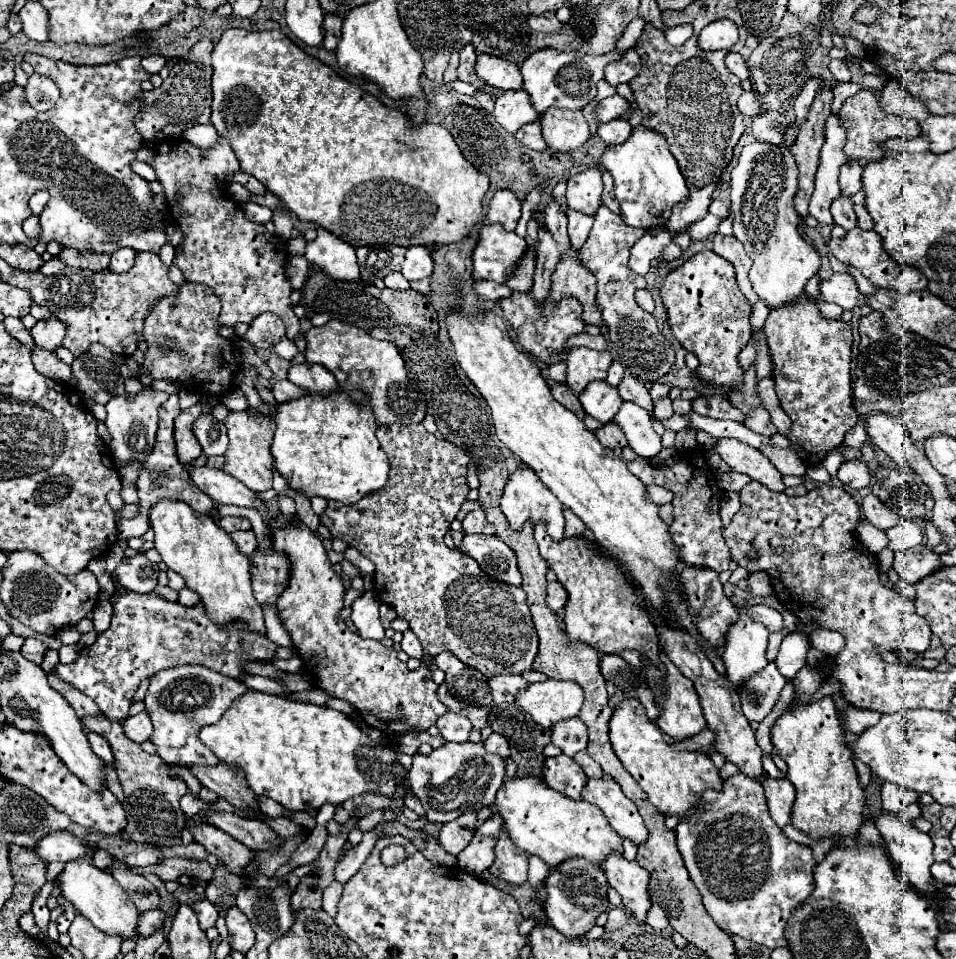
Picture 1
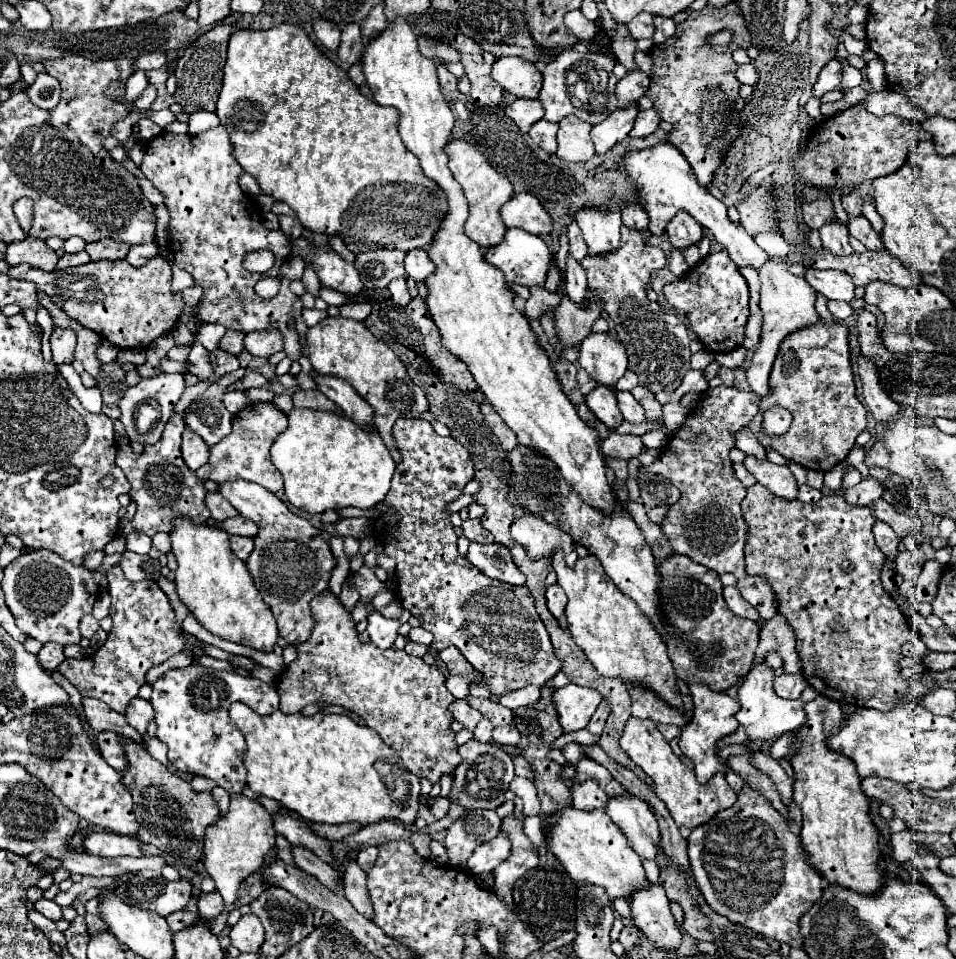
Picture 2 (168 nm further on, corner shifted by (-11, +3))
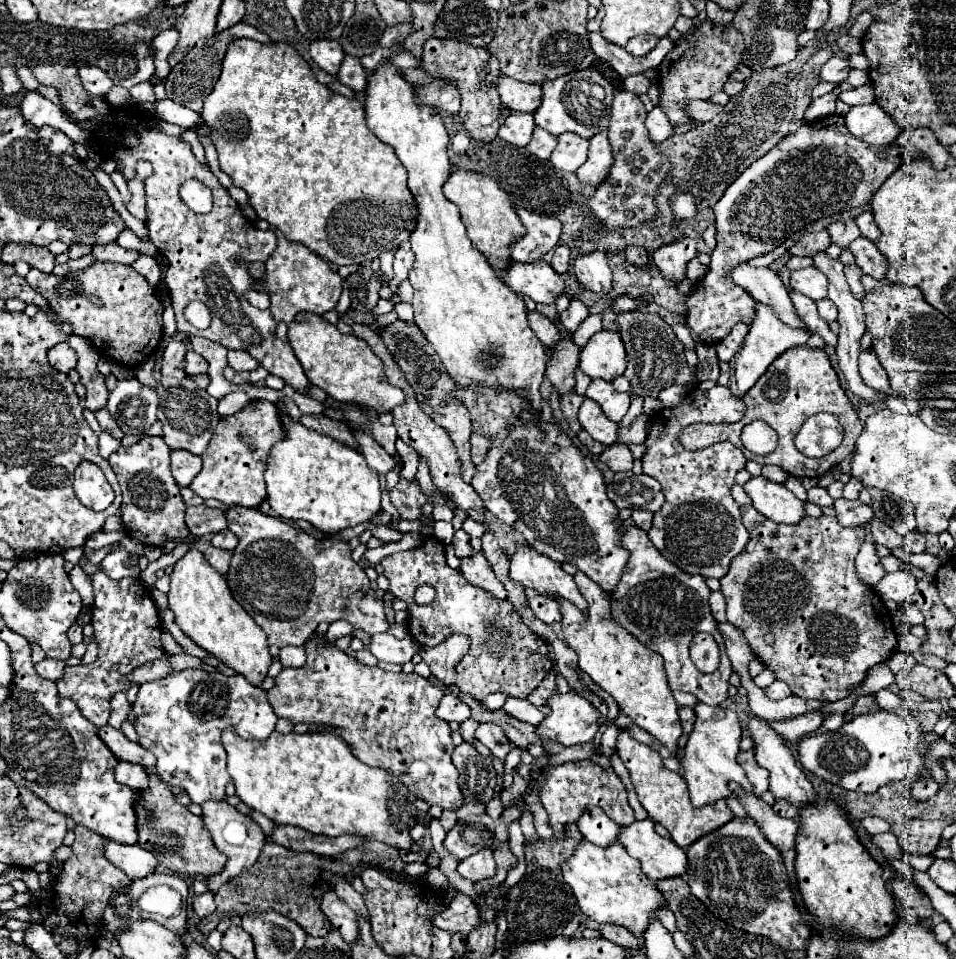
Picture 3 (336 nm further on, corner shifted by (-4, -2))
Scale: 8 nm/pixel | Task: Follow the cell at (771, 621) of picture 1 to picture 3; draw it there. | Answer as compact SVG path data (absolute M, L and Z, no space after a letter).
M713 591L710 595L710 611L718 623L726 621L726 601L722 591Z

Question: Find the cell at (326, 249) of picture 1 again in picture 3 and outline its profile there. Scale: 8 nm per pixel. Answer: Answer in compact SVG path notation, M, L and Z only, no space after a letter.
M280 237L276 251L266 261L266 277L258 285L254 285L254 289L270 291L270 311L274 319L290 323L298 311L310 311L318 315L332 311L342 295L342 277L324 259L316 257L304 245L290 243L288 239Z

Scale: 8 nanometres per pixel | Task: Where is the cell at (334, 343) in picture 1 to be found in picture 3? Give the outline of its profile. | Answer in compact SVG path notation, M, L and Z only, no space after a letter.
M306 313L302 321L288 323L288 343L302 363L308 381L322 387L336 401L360 403L374 409L378 415L390 413L394 407L404 403L404 391L388 381L380 357L372 353L368 343L356 335L342 335L336 325L328 323L320 315Z

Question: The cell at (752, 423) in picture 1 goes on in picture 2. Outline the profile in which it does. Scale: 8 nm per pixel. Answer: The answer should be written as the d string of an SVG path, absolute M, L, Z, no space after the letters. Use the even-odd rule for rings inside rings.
M817 322L783 342L769 376L769 394L761 398L759 414L745 428L757 437L763 448L773 448L783 458L807 470L827 472L845 460L865 426L867 412L855 396L847 328L839 322L833 326ZM773 406L781 406L793 414L791 428L781 438L761 432L763 412Z

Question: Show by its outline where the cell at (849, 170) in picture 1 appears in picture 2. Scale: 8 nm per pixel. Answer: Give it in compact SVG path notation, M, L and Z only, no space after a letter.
M851 190L843 196L843 210L847 212L847 216L861 216L861 206L863 206L863 192L859 190Z

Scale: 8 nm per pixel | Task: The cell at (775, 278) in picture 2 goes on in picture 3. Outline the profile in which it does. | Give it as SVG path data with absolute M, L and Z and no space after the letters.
M762 303L756 305L756 317L750 323L750 331L744 339L744 347L738 351L738 355L734 357L734 375L738 375L738 395L742 397L770 367L770 363L784 353L790 347L796 345L806 345L810 333L808 331L800 331L798 327L788 327L778 315L776 311L772 311L772 307L764 307Z

